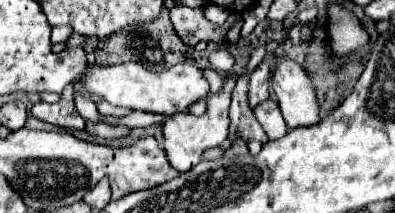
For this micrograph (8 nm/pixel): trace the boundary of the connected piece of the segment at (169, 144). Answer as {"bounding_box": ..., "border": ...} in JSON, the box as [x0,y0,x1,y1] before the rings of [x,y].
{"bounding_box":[164,73,238,171],"border":[[[226,73],[224,75],[224,85],[218,93],[210,93],[210,97],[206,99],[208,107],[206,113],[196,117],[192,113],[178,113],[172,115],[166,123],[164,123],[164,151],[168,155],[168,161],[174,169],[178,171],[190,171],[190,167],[194,167],[200,161],[202,151],[210,149],[210,147],[218,147],[222,145],[222,141],[228,137],[228,107],[230,107],[230,93],[234,89],[234,83],[238,79],[238,73]]]}

